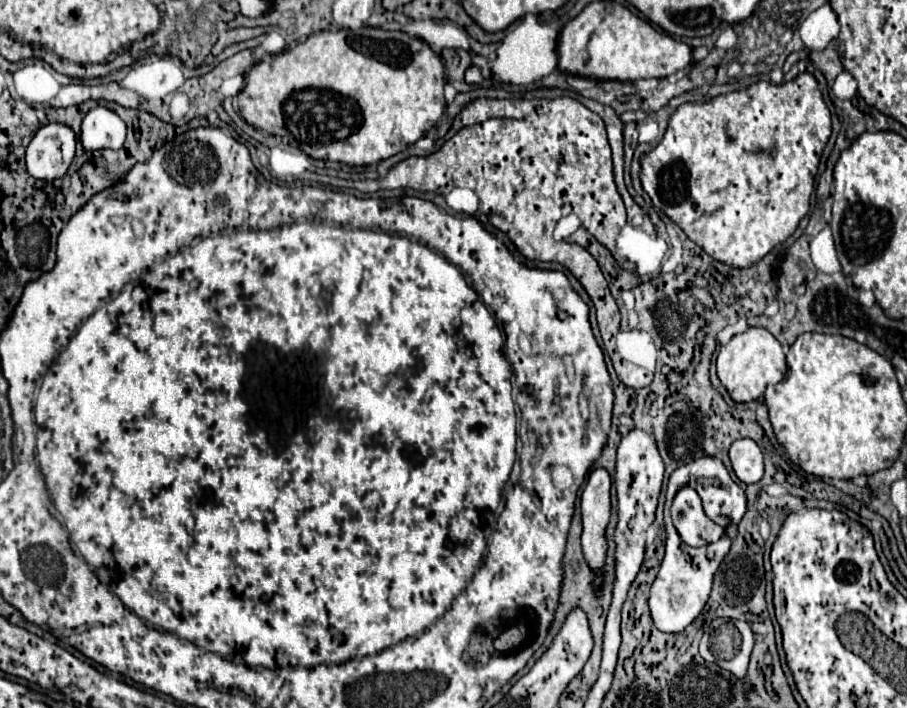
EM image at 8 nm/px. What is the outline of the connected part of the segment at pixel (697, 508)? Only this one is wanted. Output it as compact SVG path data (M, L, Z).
M683 486L675 494L671 516L681 540L689 546L707 546L723 536L723 528L705 516L699 494L691 486Z

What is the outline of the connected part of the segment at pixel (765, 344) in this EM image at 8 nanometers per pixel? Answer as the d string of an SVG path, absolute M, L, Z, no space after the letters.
M747 328L743 334L733 336L727 344L719 346L717 376L735 402L751 402L763 398L769 384L783 380L787 372L785 354L775 336L765 328Z

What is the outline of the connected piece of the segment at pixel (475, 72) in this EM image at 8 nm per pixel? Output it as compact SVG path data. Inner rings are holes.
M471 64L471 66L469 66L469 70L465 72L465 82L467 82L467 84L481 84L483 80L485 80L483 70L481 70L479 66Z

